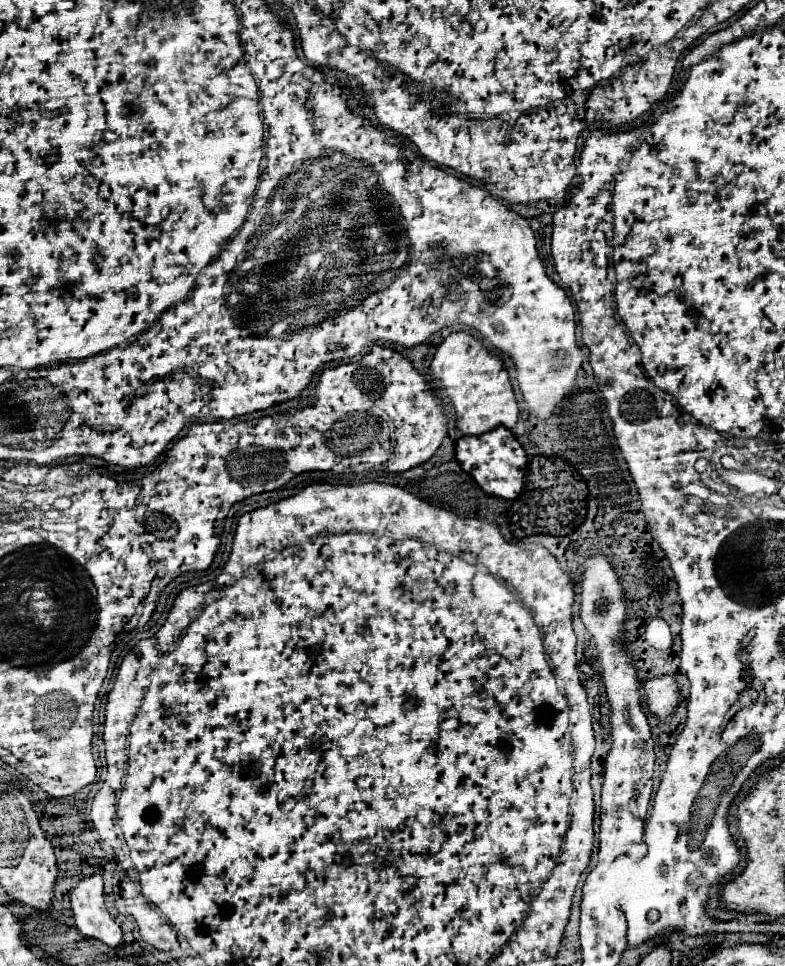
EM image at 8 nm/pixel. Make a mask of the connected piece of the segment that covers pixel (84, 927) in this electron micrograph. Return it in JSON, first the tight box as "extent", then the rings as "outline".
{"extent":[70,875,122,947],"outline":[[[100,875],[86,877],[70,893],[76,929],[84,937],[98,939],[108,947],[122,945],[122,929],[104,905],[104,885]]]}

